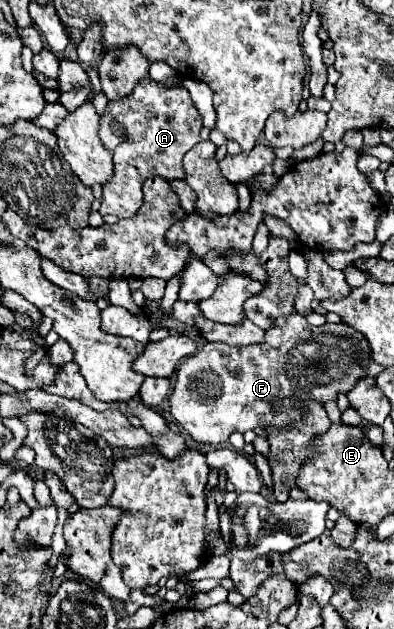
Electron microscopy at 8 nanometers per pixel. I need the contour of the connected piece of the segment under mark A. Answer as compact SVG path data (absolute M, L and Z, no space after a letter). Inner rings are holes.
M144 78L140 86L134 88L132 96L126 96L118 102L108 102L106 112L100 116L100 138L104 148L112 150L114 154L114 178L104 184L104 200L100 206L100 214L116 214L118 218L134 216L136 210L142 206L142 182L150 176L160 176L164 180L182 180L182 158L184 154L200 142L200 114L196 104L190 98L190 92L184 86L164 88L150 78Z

